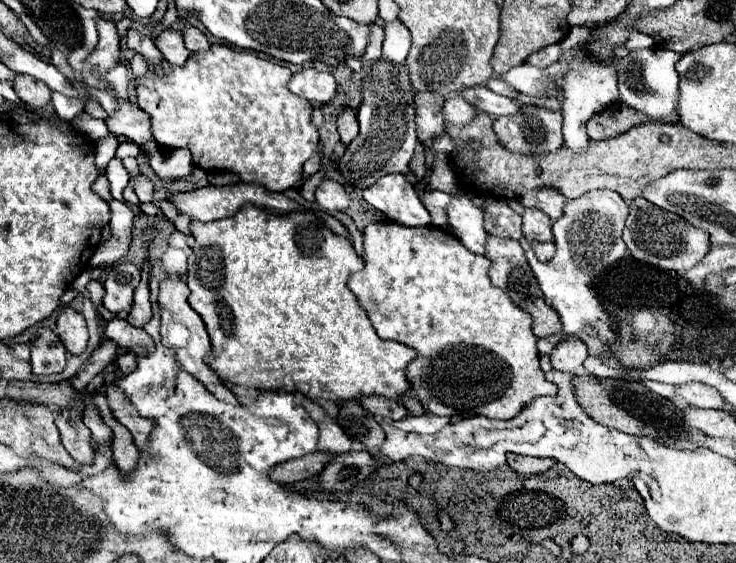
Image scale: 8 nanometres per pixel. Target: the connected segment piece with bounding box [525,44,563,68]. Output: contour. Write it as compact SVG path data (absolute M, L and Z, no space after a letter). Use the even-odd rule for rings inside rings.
M551 44L551 46L545 46L545 48L541 48L541 50L533 52L533 54L529 54L525 62L527 62L527 64L533 64L533 66L545 68L545 66L557 62L557 58L559 58L561 54L563 54L563 52L561 52L559 44Z

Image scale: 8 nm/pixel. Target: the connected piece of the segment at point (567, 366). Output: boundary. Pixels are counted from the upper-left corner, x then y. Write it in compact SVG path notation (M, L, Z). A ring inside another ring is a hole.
M567 338L557 344L557 348L551 354L553 368L559 372L569 372L569 374L587 374L583 368L583 362L587 358L587 346L579 338Z

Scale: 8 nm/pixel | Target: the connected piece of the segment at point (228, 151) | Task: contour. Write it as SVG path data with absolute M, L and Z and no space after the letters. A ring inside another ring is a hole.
M213 44L207 52L193 52L185 66L173 66L169 74L155 76L155 72L149 70L137 78L137 104L149 114L157 144L187 148L193 156L193 164L205 172L229 170L243 182L257 182L271 192L283 192L301 186L303 162L319 150L319 132L311 124L309 102L289 92L289 76L289 68L263 60L253 52Z

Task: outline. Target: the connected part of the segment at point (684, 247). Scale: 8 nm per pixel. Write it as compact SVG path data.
M637 198L631 202L629 216L625 220L623 240L635 260L653 264L663 270L675 270L675 272L693 268L709 252L709 234L707 232L693 228L691 224L681 220L681 216L665 212L645 198Z

